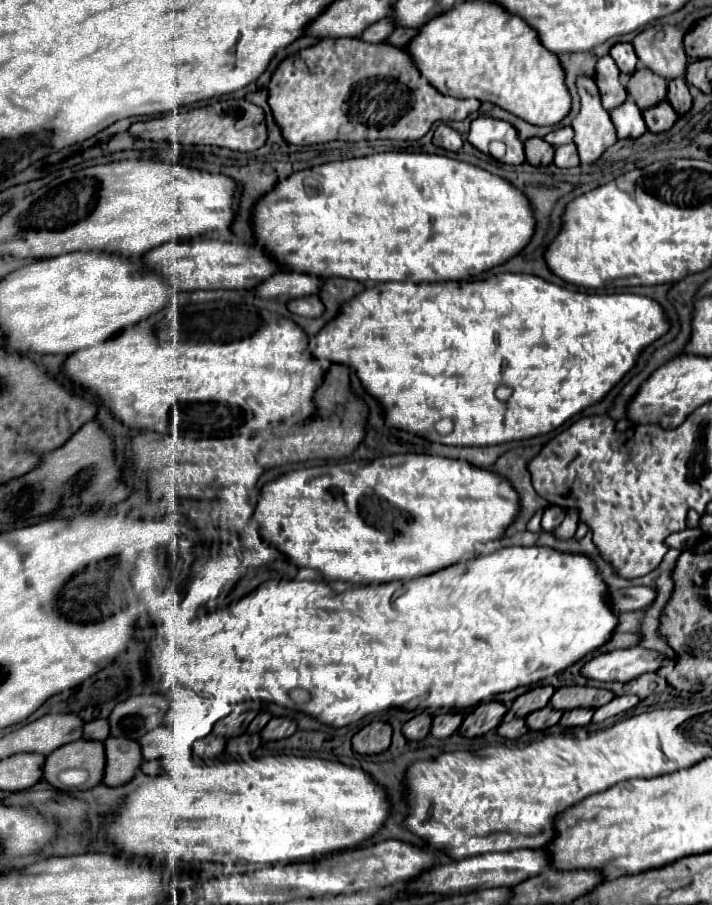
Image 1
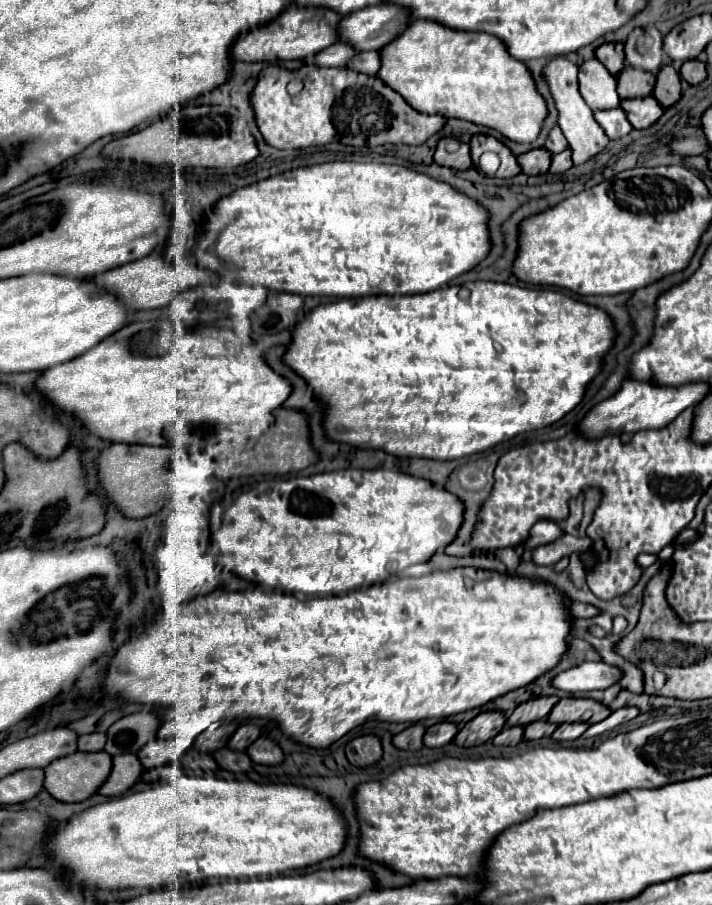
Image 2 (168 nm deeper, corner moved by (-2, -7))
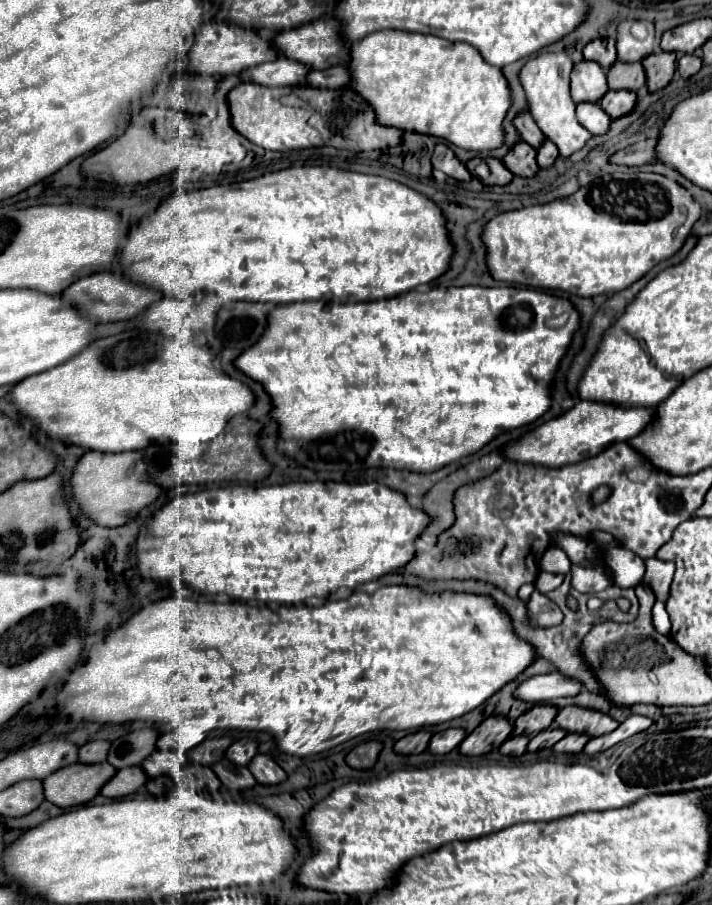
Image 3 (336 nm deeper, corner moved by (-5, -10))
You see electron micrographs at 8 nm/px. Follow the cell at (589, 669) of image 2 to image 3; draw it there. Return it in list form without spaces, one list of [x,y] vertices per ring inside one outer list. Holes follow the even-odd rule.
[[[549,673],[549,675],[535,675],[535,677],[527,679],[525,683],[519,685],[515,695],[523,701],[541,703],[541,701],[549,701],[549,699],[541,699],[541,697],[553,697],[553,699],[573,697],[573,695],[579,695],[581,689],[583,689],[581,681],[561,675],[561,673]],[[531,697],[537,697],[537,699],[531,699]]]

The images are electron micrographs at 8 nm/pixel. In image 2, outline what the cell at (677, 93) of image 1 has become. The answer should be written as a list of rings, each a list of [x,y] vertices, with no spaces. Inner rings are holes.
[[[666,64],[660,68],[656,76],[656,86],[654,86],[654,98],[660,102],[660,106],[668,108],[680,98],[680,74],[674,70],[674,66]]]

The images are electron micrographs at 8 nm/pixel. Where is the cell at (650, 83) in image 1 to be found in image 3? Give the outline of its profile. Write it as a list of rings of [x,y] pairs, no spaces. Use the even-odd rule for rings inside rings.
[[[617,61],[607,71],[607,81],[609,81],[609,89],[639,91],[641,87],[645,87],[647,77],[645,77],[645,69],[643,69],[641,63],[621,63],[621,61]]]

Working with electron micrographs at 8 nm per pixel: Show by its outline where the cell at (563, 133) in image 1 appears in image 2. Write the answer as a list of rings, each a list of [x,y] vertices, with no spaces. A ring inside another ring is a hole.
[[[552,128],[550,134],[548,134],[548,140],[544,142],[544,148],[546,148],[548,152],[552,152],[552,154],[558,154],[558,152],[562,152],[562,148],[566,148],[566,146],[568,146],[568,144],[566,144],[560,128]]]

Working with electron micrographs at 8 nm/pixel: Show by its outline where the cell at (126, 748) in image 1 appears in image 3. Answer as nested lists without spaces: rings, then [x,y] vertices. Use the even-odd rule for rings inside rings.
[[[139,765],[123,767],[115,773],[113,779],[109,779],[109,783],[105,783],[105,787],[101,789],[101,795],[109,799],[121,799],[121,797],[133,795],[141,785],[145,785],[145,781],[147,781],[147,775]]]

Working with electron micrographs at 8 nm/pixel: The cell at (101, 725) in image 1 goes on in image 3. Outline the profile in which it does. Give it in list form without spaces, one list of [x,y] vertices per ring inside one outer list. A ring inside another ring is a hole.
[[[91,741],[79,747],[79,761],[81,763],[97,763],[105,761],[109,751],[109,741]]]

